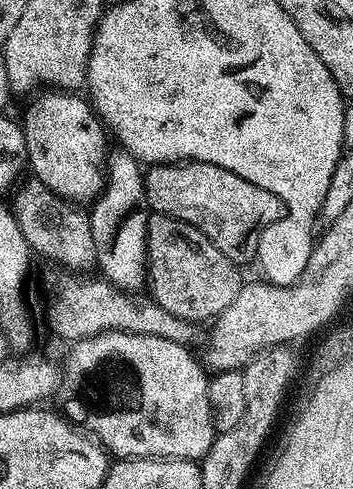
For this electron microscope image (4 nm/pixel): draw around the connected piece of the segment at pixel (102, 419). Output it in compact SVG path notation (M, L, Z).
M99 331L76 340L70 347L73 348L65 364L59 367L56 398L65 402L64 414L84 428L110 456L121 459L204 459L215 438L207 401L210 376L186 344L143 333Z

